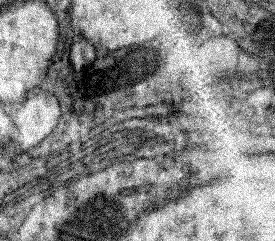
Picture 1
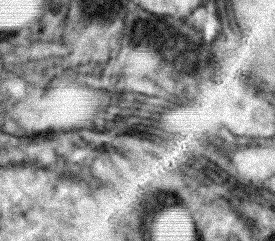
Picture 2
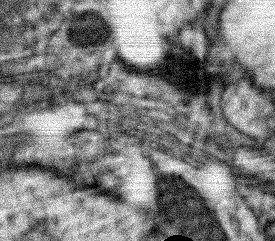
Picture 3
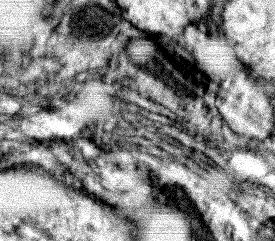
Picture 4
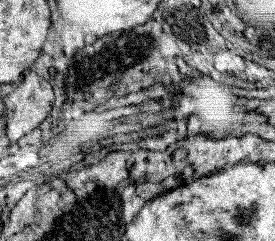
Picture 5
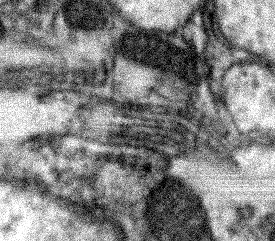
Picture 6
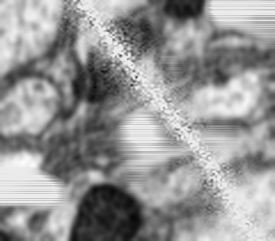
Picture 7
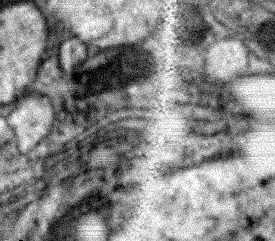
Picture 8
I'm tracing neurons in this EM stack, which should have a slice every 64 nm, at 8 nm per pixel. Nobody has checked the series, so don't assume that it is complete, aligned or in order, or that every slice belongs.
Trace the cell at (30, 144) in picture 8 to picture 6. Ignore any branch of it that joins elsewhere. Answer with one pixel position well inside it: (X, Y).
(253, 93)

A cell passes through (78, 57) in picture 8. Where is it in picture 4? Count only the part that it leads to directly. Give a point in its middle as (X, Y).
(195, 39)

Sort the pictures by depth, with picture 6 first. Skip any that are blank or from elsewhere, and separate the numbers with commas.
6, 7, 2, 4, 3, 5, 1, 8

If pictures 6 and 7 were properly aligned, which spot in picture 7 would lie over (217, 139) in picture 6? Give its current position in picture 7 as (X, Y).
(59, 145)

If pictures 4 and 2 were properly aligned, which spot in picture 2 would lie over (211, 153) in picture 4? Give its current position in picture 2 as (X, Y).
(212, 157)

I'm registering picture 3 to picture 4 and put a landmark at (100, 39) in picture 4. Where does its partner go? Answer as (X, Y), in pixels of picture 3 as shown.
(94, 46)

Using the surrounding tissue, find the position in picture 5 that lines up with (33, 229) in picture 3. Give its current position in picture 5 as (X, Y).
(254, 217)

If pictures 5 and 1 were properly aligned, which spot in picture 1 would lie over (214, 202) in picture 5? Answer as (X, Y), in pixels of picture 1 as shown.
(221, 215)

